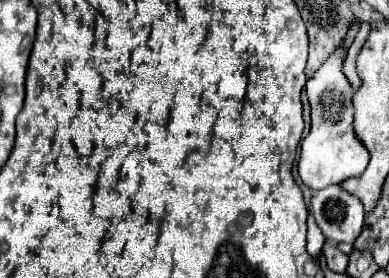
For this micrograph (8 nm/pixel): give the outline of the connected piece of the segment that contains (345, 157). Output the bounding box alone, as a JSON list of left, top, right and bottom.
[297,41,369,191]

